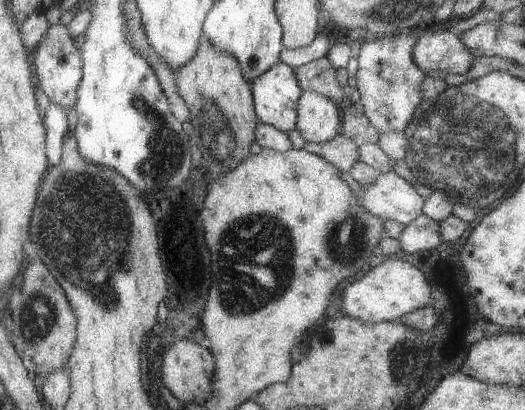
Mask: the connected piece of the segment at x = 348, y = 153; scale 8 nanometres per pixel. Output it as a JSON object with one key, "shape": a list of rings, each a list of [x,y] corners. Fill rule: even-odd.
{"shape":[[[344,133],[335,136],[333,140],[325,142],[324,144],[316,144],[313,142],[306,142],[302,147],[306,152],[317,154],[331,164],[335,164],[339,171],[349,173],[349,170],[360,162],[361,154],[359,154],[360,146],[355,140],[349,138]]]}

